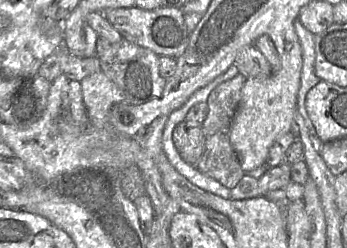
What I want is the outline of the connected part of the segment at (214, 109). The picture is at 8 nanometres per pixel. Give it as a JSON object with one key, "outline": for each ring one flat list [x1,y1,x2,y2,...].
{"outline":[[238,73,211,91,206,102,207,116,202,125,205,135,205,149,198,161,197,168,201,173,213,178,230,190,237,186,246,174,230,143,230,125,238,108,245,81,246,78]]}

